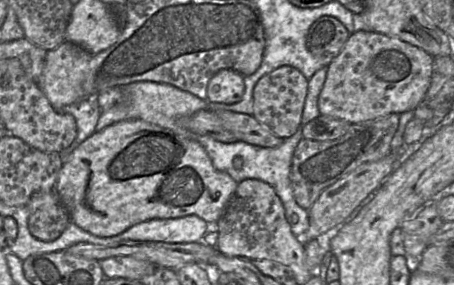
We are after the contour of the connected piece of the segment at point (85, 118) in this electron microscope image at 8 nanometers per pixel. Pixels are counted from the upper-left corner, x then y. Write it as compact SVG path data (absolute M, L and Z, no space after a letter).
M89 96L82 101L57 109L62 113L71 114L77 124L77 136L72 144L60 152L62 164L64 160L95 130L101 115L101 108L95 96Z

